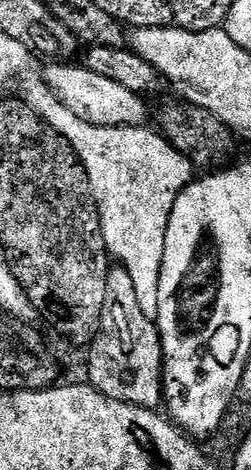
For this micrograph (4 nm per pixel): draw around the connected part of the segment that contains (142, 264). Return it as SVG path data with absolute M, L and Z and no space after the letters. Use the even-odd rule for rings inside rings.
M44 79L29 80L23 93L25 103L32 106L40 116L61 136L71 142L77 156L84 164L97 209L101 215L101 233L105 239L105 249L120 267L131 274L131 282L135 282L135 294L139 294L139 306L143 306L143 314L156 317L159 306L159 274L163 266L163 250L167 238L167 222L171 218L171 210L179 198L179 194L190 184L195 176L195 165L189 157L179 149L172 148L169 141L160 131L139 128L108 128L83 122L83 118L75 118L67 106L54 94Z

